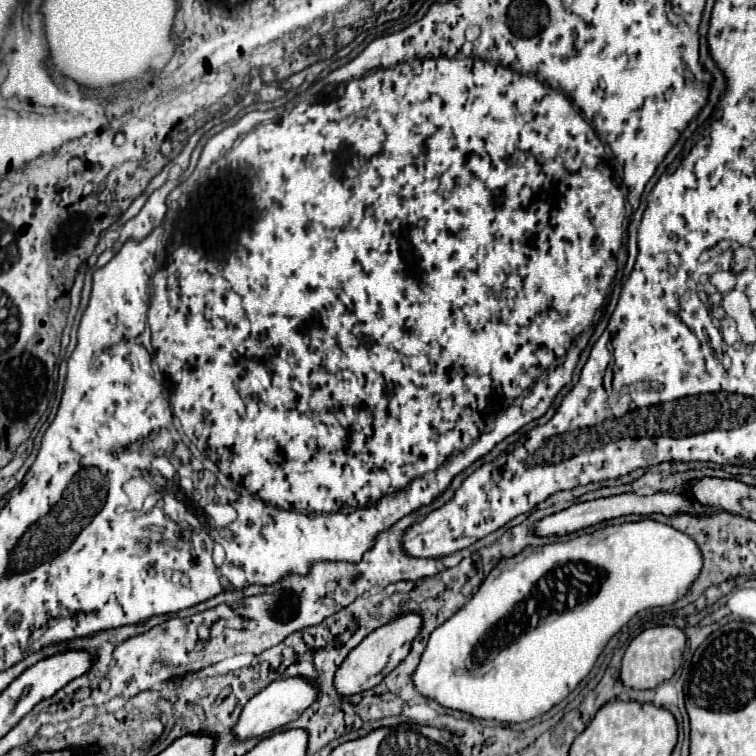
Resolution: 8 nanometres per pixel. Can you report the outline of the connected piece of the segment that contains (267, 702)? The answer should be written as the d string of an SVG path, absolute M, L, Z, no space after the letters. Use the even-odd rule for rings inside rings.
M303 677L277 679L269 683L261 693L257 693L253 699L249 699L249 703L243 707L243 713L233 733L237 735L237 739L249 739L273 731L285 723L295 721L311 703L315 703L317 697L319 697L319 687L315 687L315 679L303 679Z

